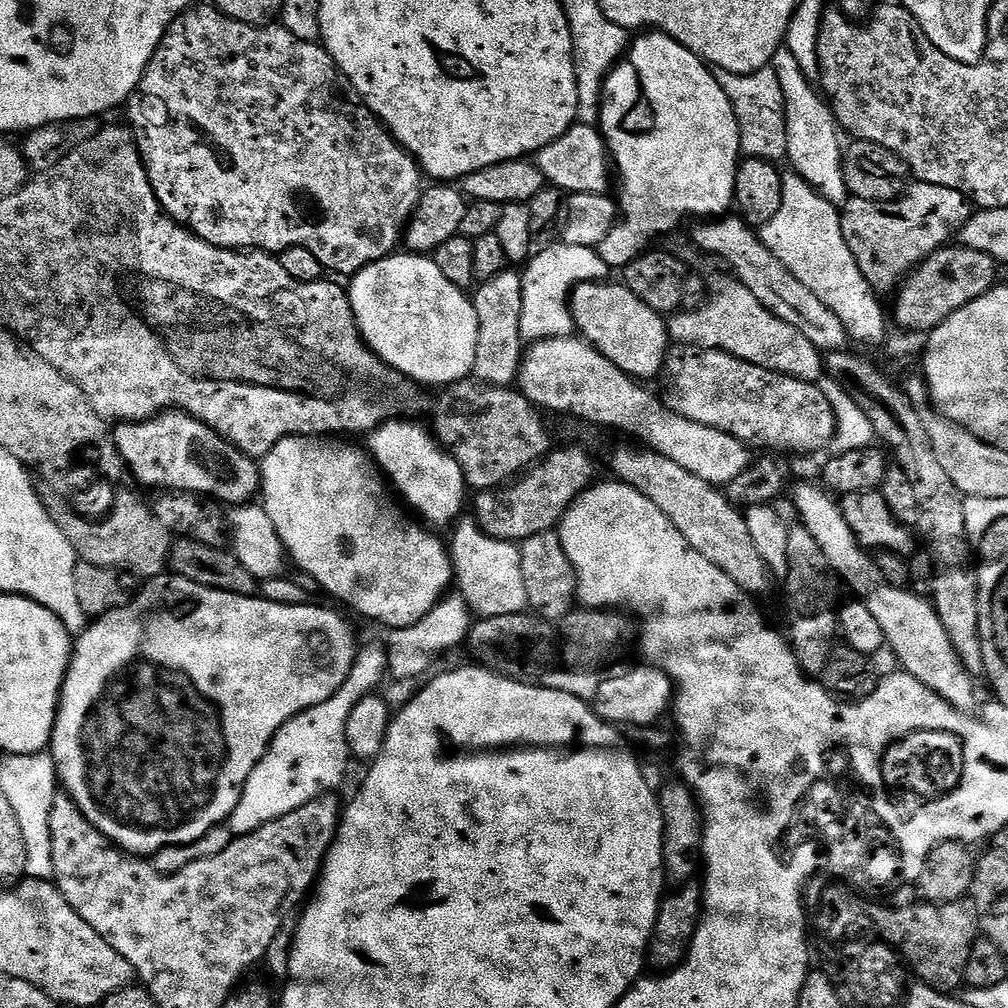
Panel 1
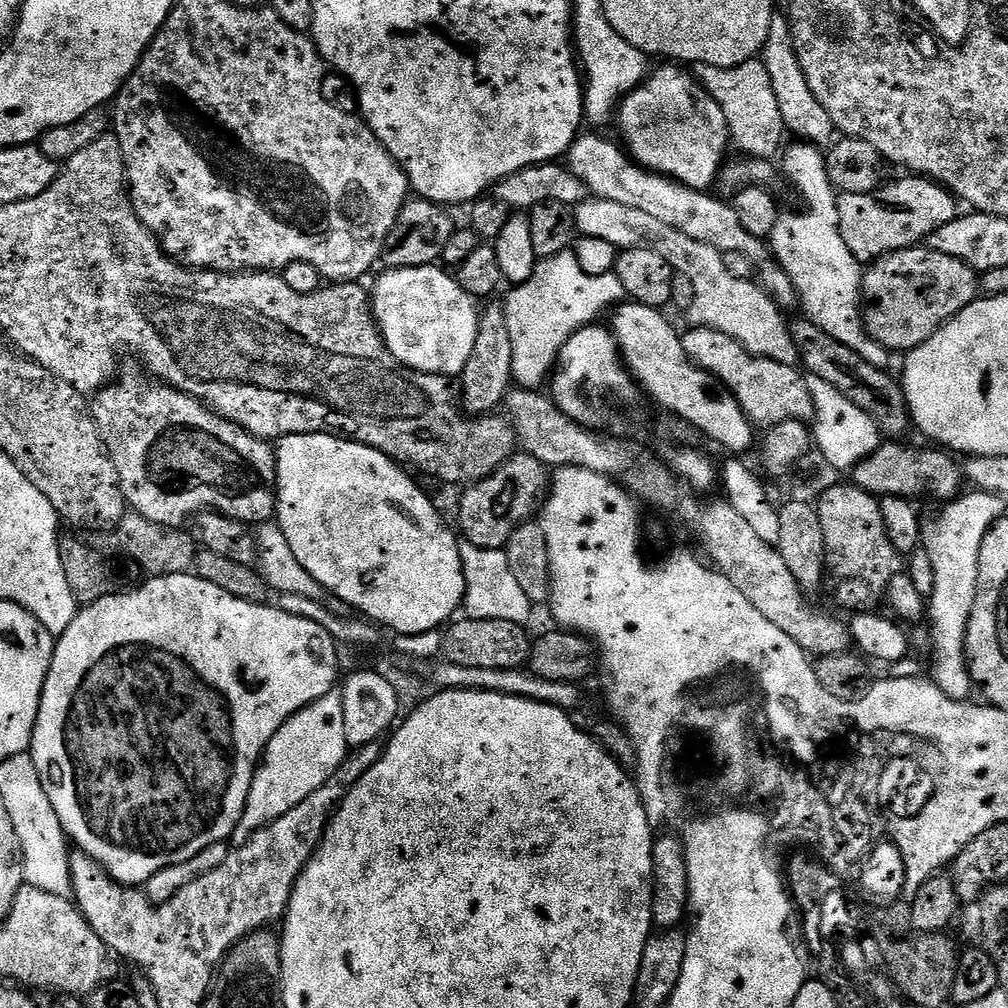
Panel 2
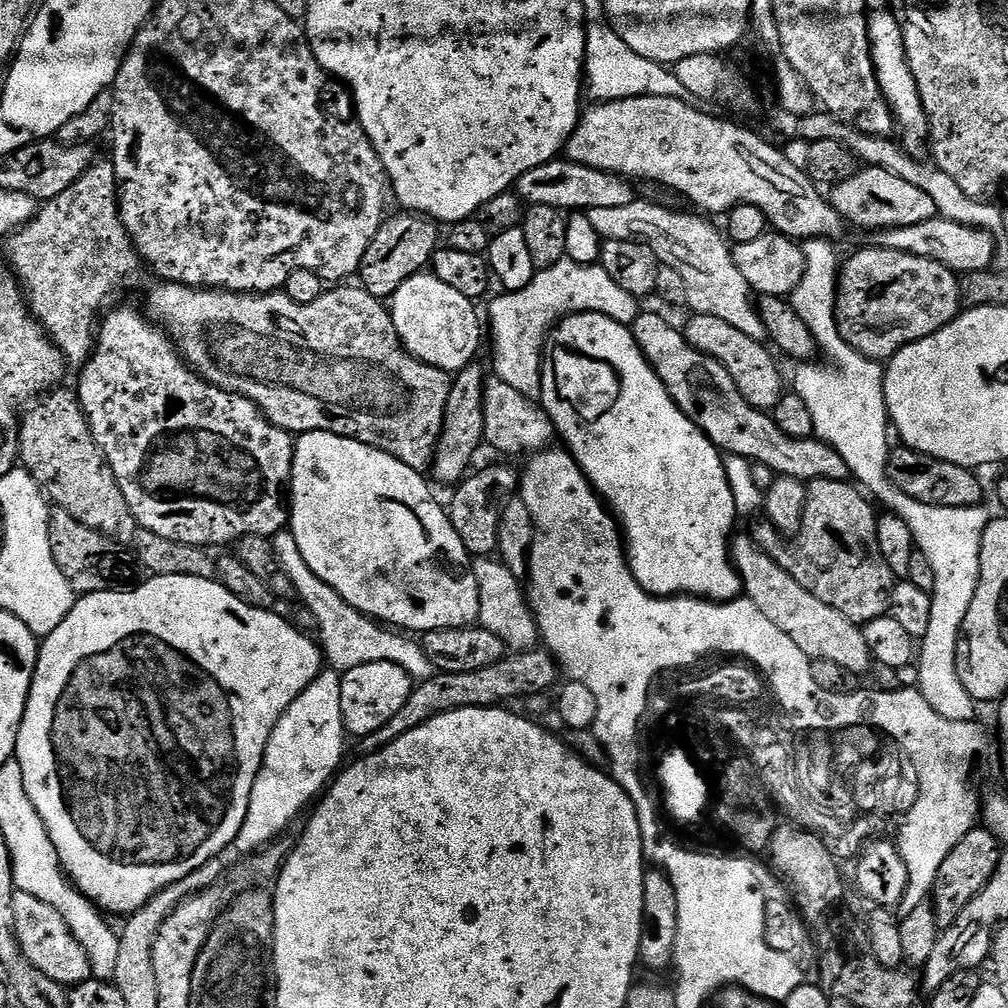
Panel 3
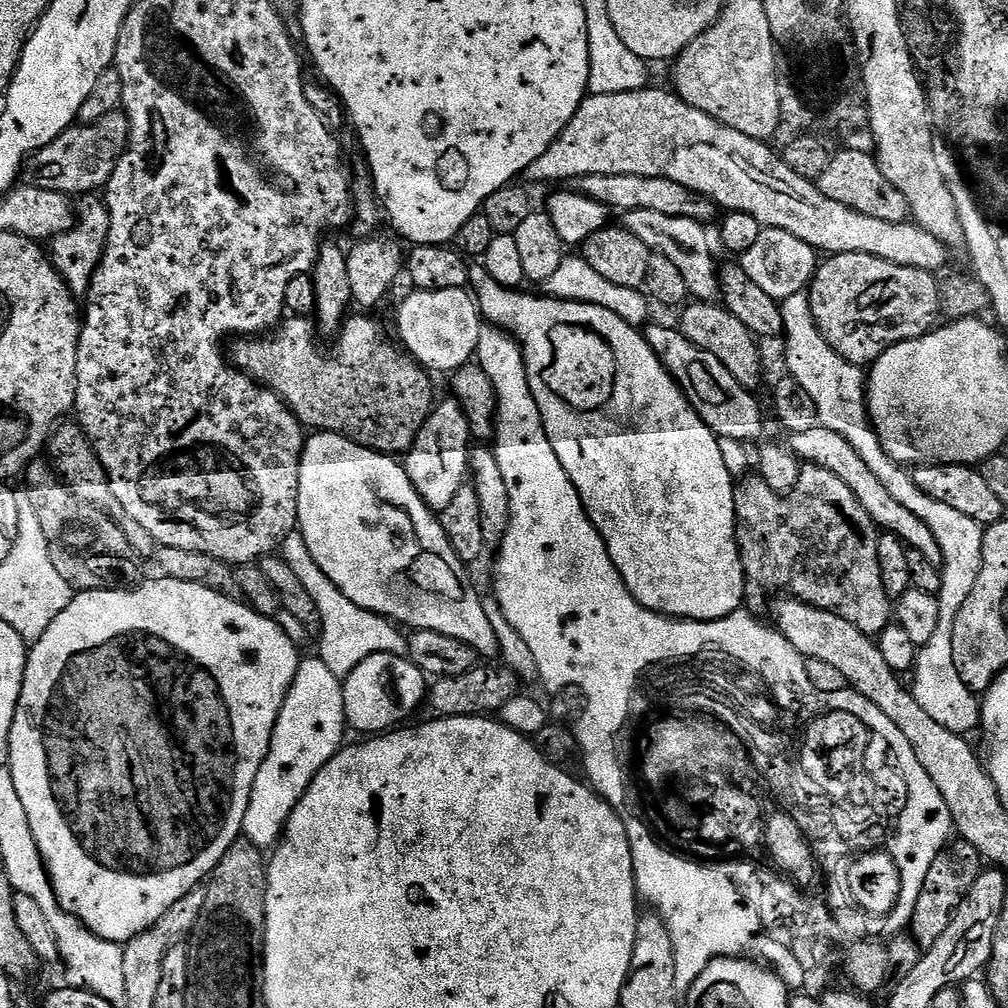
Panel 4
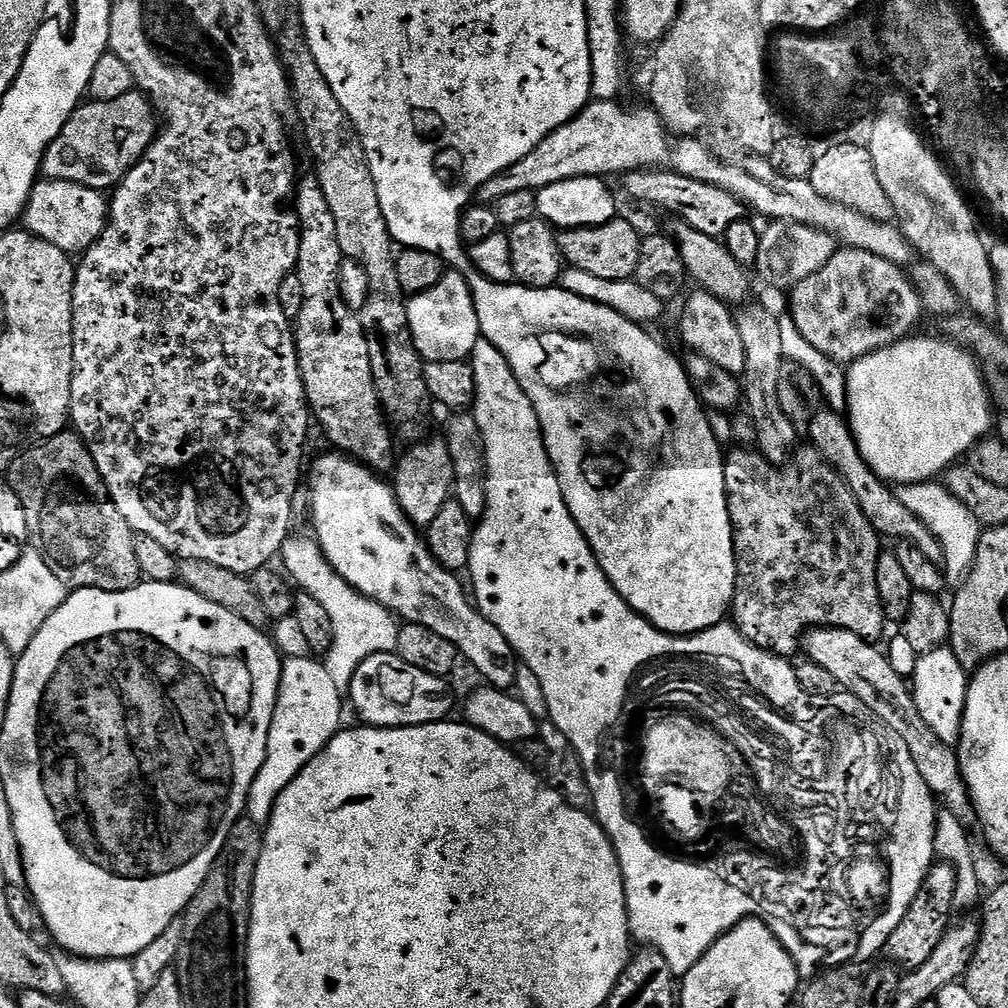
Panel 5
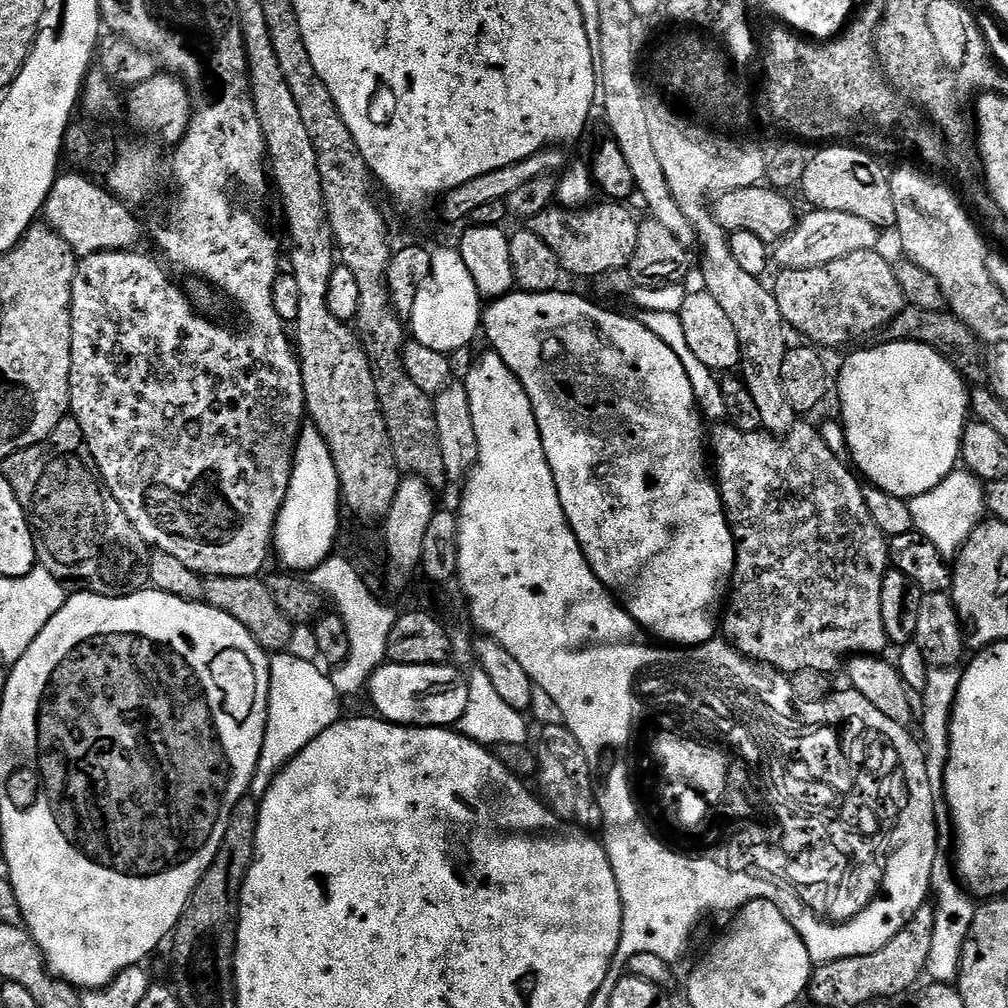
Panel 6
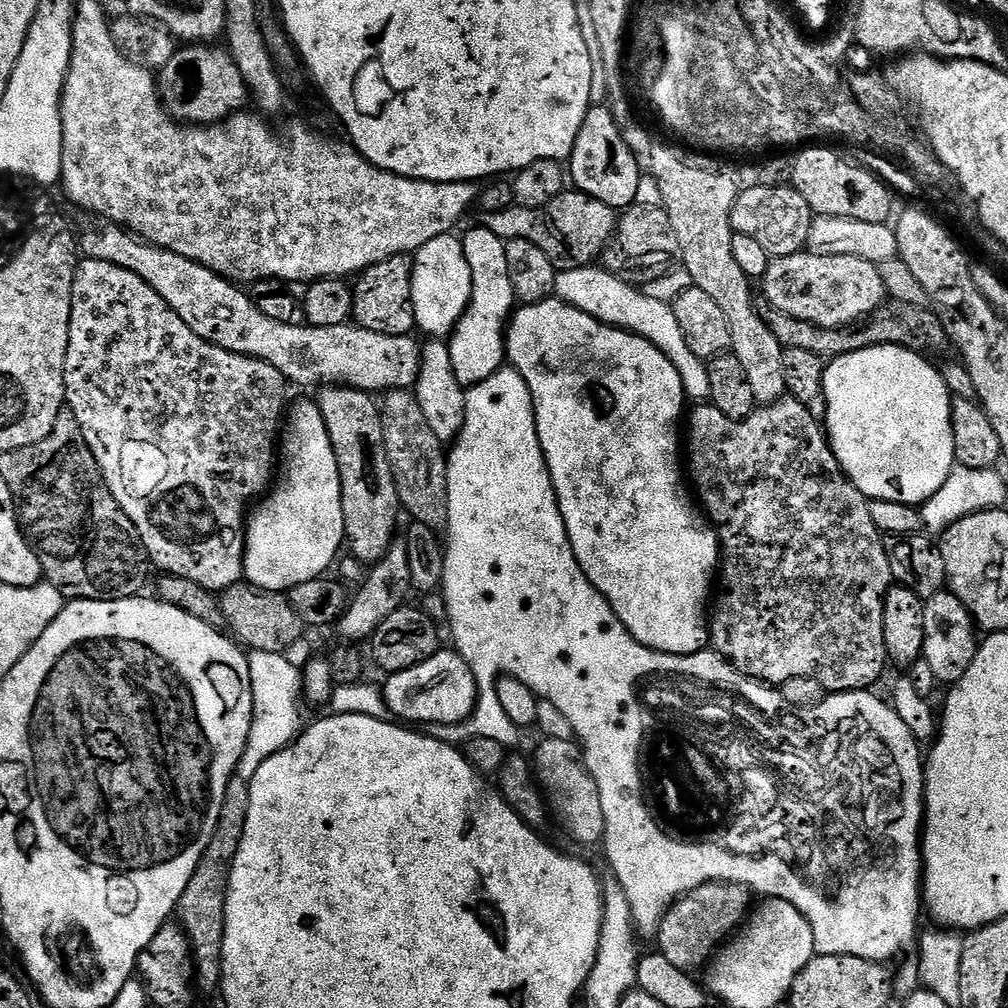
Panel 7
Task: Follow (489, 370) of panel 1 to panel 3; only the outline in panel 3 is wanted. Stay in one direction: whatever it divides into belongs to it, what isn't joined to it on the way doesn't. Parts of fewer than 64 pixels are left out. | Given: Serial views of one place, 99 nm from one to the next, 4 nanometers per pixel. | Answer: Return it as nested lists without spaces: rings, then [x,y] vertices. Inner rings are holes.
[[[480,362],[467,364],[465,368],[455,373],[450,398],[446,404],[446,418],[440,441],[436,444],[436,457],[432,460],[431,475],[436,475],[435,483],[455,486],[469,475],[473,467],[472,459],[476,451],[484,444],[484,382],[486,373]]]

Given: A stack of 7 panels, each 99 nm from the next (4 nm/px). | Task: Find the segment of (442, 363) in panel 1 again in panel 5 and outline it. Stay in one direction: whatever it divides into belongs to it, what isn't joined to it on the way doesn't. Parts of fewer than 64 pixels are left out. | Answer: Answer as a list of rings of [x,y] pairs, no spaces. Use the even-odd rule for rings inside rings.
[[[455,270],[445,271],[438,286],[419,292],[408,300],[408,321],[414,346],[428,362],[468,360],[474,346],[482,339],[468,281]]]

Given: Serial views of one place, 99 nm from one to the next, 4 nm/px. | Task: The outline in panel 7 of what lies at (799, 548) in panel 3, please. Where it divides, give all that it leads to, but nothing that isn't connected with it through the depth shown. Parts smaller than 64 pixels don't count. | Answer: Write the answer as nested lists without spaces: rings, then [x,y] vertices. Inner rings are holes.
[[[785,395],[783,400],[757,407],[750,418],[745,420],[726,418],[726,414],[722,414],[722,410],[718,410],[711,402],[700,402],[693,408],[696,409],[693,410],[692,417],[690,412],[686,420],[686,468],[687,471],[688,468],[692,471],[691,483],[694,485],[695,495],[698,500],[700,495],[699,503],[715,528],[716,535],[720,537],[722,549],[722,579],[718,584],[720,597],[717,600],[715,597],[714,611],[710,616],[711,647],[739,672],[744,672],[755,680],[763,680],[765,684],[779,686],[790,682],[790,678],[814,678],[814,682],[822,682],[829,694],[871,689],[872,683],[883,674],[884,667],[889,667],[890,664],[886,650],[884,603],[894,581],[885,537],[874,526],[874,518],[870,518],[870,501],[842,470],[831,444],[828,443],[821,421],[819,424],[812,417],[813,409],[809,405],[789,395]]]

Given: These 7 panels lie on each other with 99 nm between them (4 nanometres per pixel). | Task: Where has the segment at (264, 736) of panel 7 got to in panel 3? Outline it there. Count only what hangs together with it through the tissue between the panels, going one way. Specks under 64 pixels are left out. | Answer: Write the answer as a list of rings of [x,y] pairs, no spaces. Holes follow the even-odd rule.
[[[335,670],[321,671],[320,675],[315,676],[310,682],[310,686],[306,686],[306,690],[302,690],[302,694],[298,694],[298,698],[294,698],[294,702],[284,711],[282,718],[276,723],[275,730],[270,734],[270,742],[266,746],[264,761],[258,770],[258,778],[254,782],[254,790],[244,825],[236,835],[234,848],[235,851],[241,852],[241,857],[247,858],[267,848],[277,838],[283,837],[280,835],[287,830],[288,823],[304,807],[307,809],[327,789],[330,781],[337,775],[338,769],[341,767],[340,759],[344,756],[344,740],[346,741],[346,729],[342,718],[340,678],[341,673]]]

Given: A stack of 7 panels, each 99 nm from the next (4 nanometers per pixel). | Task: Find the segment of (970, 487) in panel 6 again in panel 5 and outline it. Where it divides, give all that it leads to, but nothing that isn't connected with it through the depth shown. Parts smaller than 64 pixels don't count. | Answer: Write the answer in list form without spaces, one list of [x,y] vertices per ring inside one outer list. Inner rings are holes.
[[[943,483],[902,484],[895,489],[895,493],[902,506],[914,513],[921,525],[927,531],[929,528],[933,538],[941,544],[940,552],[944,555],[942,567],[947,583],[959,585],[967,578],[976,557],[982,531],[981,524],[976,521],[974,514],[970,514],[970,510],[966,510],[966,506],[962,506],[962,502],[958,502],[958,498],[954,498],[954,494],[950,494],[950,490],[944,487]]]

